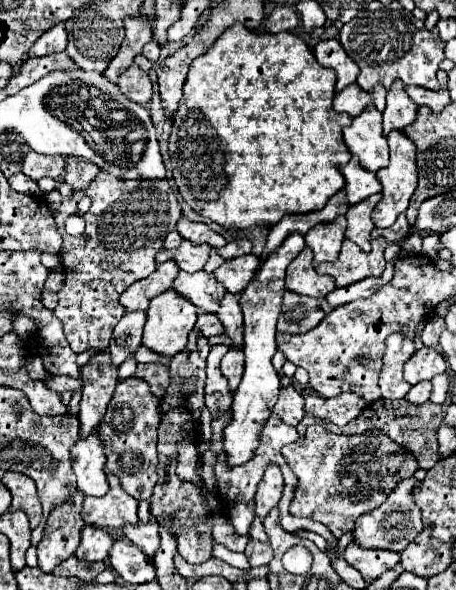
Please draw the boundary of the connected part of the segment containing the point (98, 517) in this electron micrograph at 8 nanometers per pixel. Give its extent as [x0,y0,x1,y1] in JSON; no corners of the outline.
[82,474,138,528]

